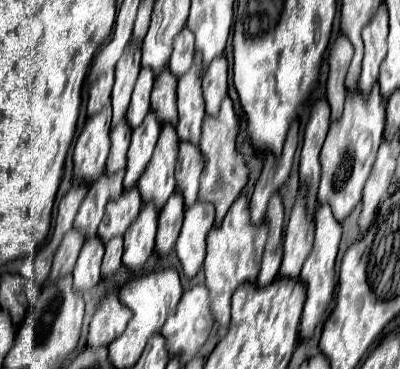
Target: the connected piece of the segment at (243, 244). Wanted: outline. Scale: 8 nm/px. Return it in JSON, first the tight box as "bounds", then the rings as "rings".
{"bounds":[204,195,268,327],"rings":[[[240,195],[234,205],[230,207],[228,215],[224,217],[220,227],[214,227],[208,233],[208,253],[204,259],[204,271],[206,271],[206,285],[212,293],[212,313],[220,327],[228,327],[230,323],[230,299],[234,291],[248,281],[256,281],[260,273],[262,253],[268,237],[268,225],[252,225],[250,221],[250,209],[248,209],[248,197]]]}

